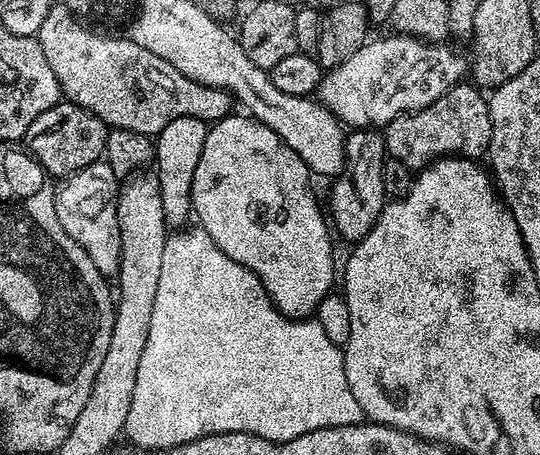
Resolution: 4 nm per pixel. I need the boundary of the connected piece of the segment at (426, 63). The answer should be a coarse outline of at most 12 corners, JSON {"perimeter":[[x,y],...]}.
{"perimeter":[[368,39],[317,99],[348,129],[441,98],[469,64],[443,42]]}

